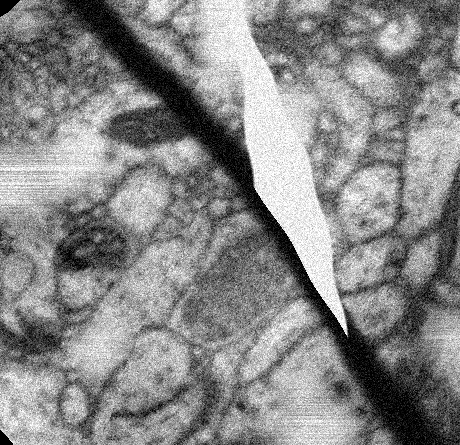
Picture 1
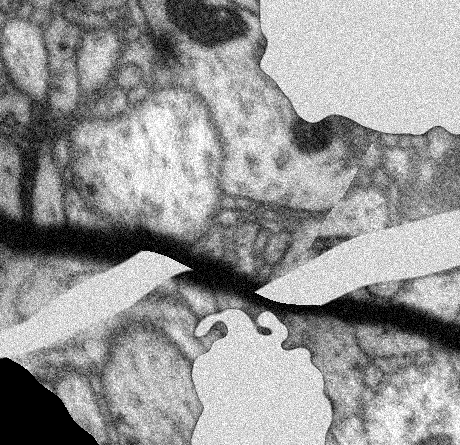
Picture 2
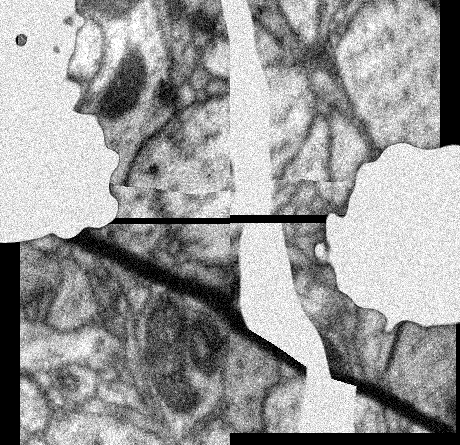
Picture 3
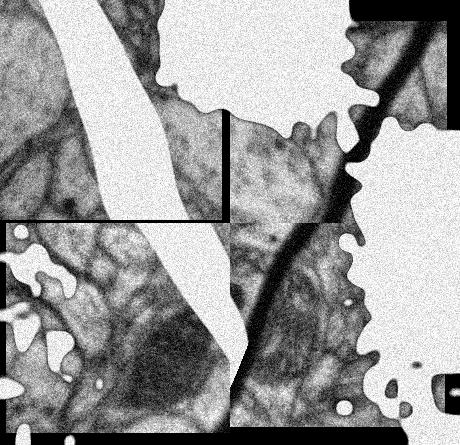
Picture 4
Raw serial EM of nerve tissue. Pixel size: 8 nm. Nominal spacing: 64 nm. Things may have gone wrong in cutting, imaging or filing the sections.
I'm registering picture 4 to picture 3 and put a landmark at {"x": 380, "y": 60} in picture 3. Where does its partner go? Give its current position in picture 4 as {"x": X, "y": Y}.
{"x": 28, "y": 76}

